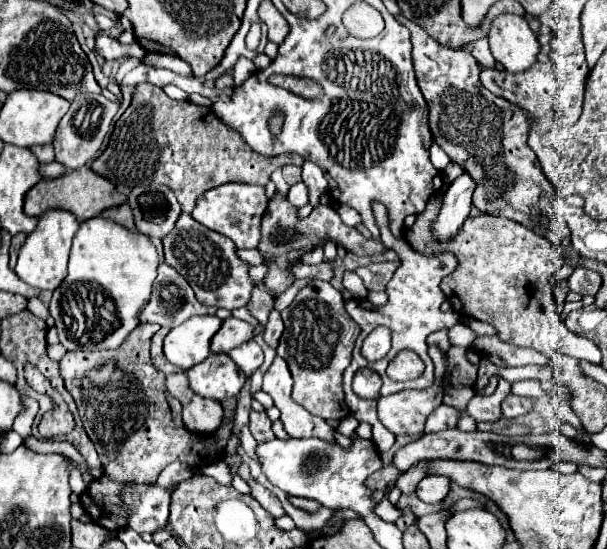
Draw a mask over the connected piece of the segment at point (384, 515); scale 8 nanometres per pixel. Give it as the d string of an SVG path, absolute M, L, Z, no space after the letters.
M385 489L384 498L376 505L374 512L384 521L395 523L397 519L402 515L401 510L397 510L395 506L392 506L388 501L388 494L390 489Z

